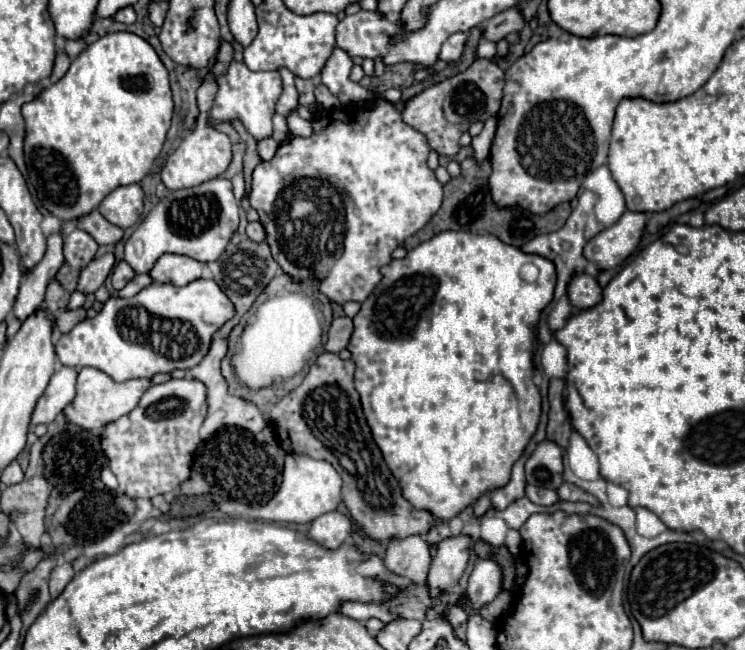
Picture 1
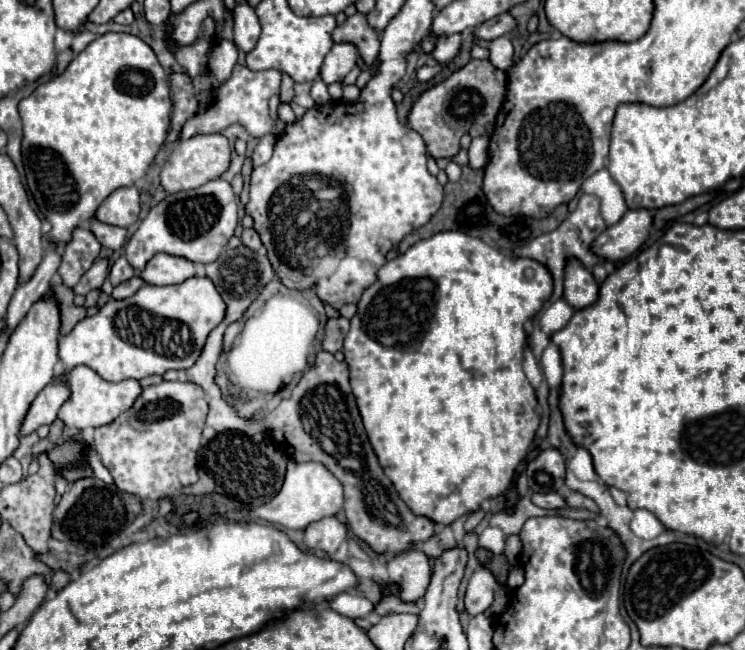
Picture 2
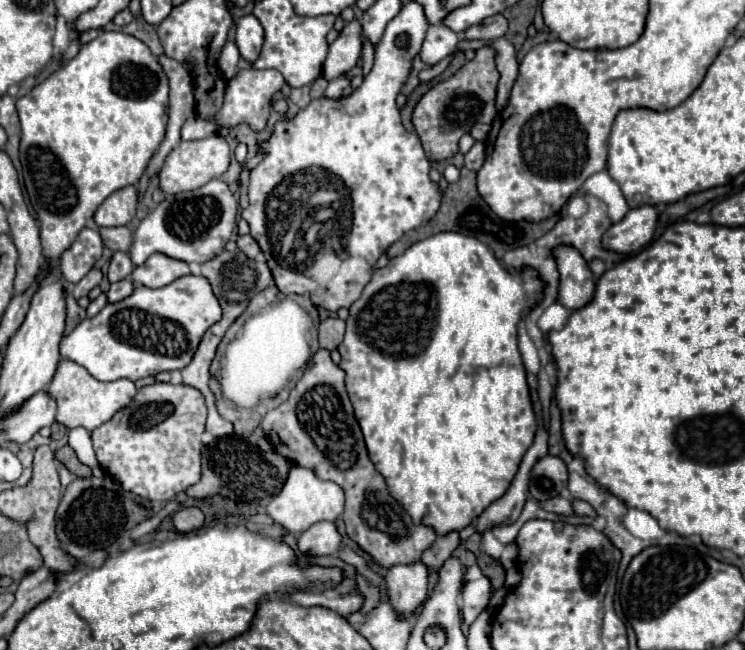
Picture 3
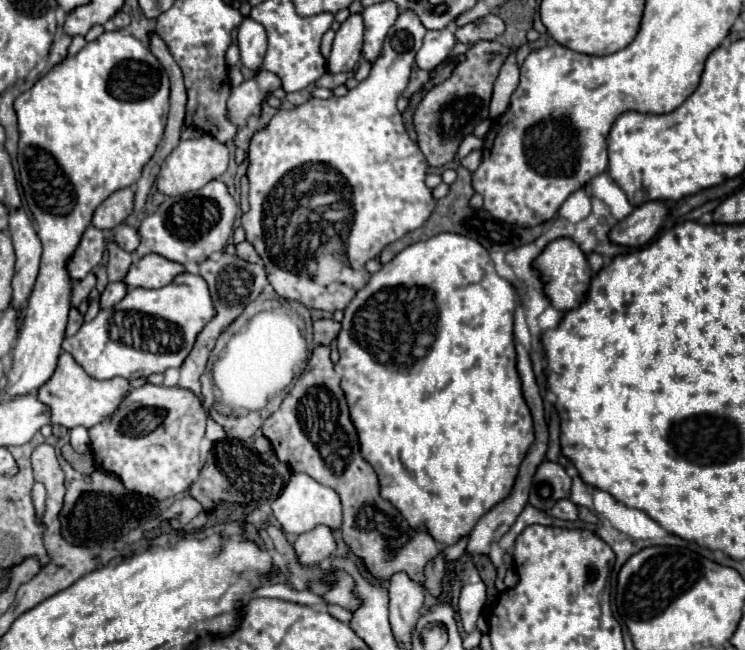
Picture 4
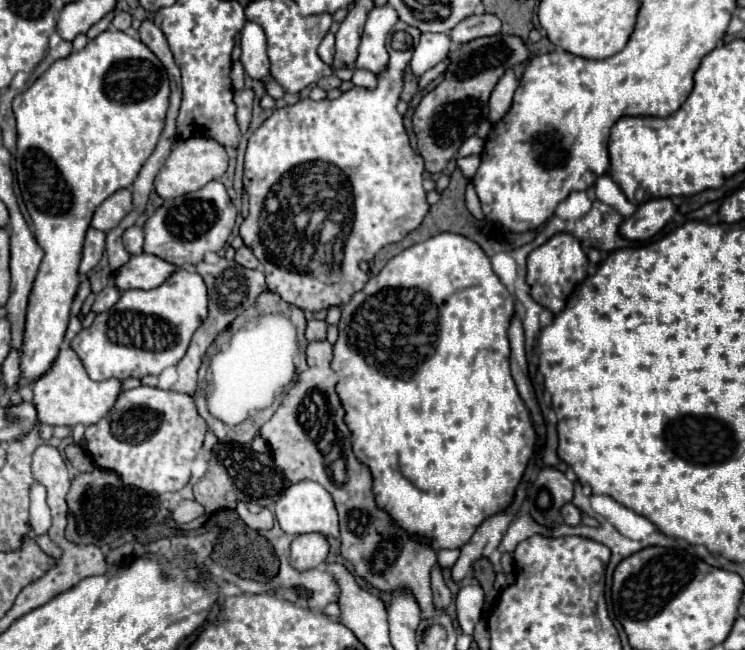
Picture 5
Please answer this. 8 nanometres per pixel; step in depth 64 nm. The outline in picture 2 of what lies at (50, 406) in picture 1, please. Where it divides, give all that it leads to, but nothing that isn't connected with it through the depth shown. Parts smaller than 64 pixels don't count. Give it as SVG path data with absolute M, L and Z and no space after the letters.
M56 376L30 404L30 408L24 416L24 424L20 424L20 438L36 432L38 426L42 426L42 424L52 424L56 420L60 406L68 398L68 394L70 394L70 390L68 390L66 382L62 380L62 376Z

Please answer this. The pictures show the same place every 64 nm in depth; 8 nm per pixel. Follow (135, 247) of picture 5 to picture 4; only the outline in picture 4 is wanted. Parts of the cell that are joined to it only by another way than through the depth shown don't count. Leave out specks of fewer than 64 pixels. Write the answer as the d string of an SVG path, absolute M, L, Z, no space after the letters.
M120 224L120 226L116 226L112 230L112 238L118 242L120 248L124 248L130 254L134 254L136 248L138 248L138 244L140 244L138 230L132 228L132 226L124 226L124 224Z

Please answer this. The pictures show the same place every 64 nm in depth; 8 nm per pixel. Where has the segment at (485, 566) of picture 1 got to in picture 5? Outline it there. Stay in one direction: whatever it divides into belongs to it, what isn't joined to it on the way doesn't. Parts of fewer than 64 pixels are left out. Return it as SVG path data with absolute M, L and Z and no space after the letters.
M464 586L456 596L456 618L464 634L474 632L474 624L480 620L484 604L484 592L480 586Z

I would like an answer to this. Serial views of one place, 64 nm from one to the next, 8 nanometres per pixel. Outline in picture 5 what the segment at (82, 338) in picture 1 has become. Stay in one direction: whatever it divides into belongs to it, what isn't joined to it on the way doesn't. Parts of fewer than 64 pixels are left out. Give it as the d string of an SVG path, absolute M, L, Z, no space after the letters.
M178 268L158 288L122 292L120 300L108 312L98 314L90 328L80 330L76 338L70 342L70 346L82 360L92 380L108 380L108 378L124 380L124 378L142 378L146 374L158 376L164 368L174 366L186 354L194 330L202 324L202 320L208 314L206 304L208 304L208 296L202 276L198 272L188 272L186 268Z

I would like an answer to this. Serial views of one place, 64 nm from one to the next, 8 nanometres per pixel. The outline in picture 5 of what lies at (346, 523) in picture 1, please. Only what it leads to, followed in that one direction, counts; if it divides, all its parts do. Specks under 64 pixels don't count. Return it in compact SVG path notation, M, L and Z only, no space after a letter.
M300 534L290 546L290 562L298 572L316 568L328 556L328 542L322 534Z

